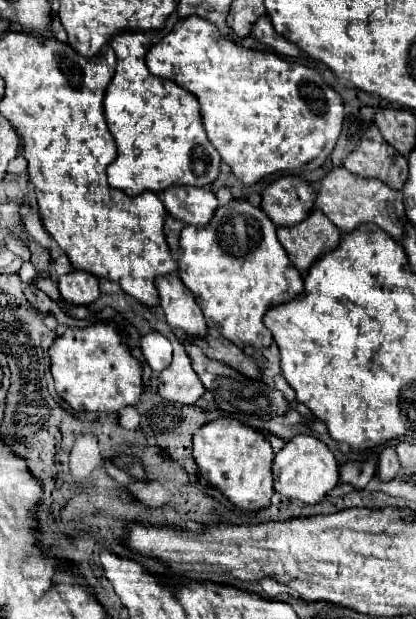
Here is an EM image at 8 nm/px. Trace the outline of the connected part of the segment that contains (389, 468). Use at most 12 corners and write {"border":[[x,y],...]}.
{"border":[[392,446],[378,454],[378,480],[390,482],[400,474]]}

